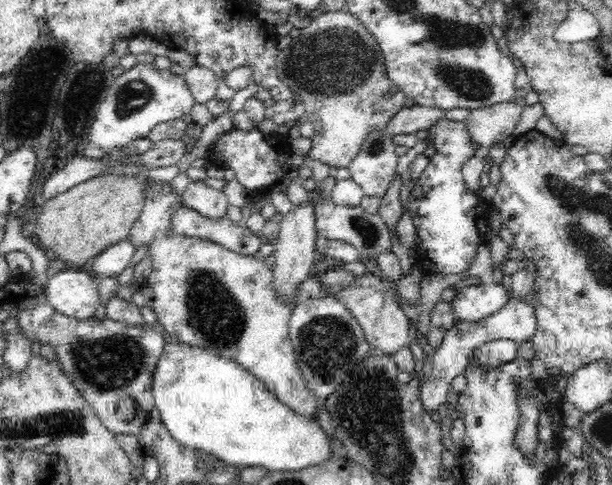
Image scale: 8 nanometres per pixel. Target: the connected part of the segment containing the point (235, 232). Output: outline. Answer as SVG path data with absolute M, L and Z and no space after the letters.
M185 205L178 208L171 217L169 232L211 240L243 256L256 256L261 248L259 235L253 234L244 223L237 225L227 216L209 220Z

